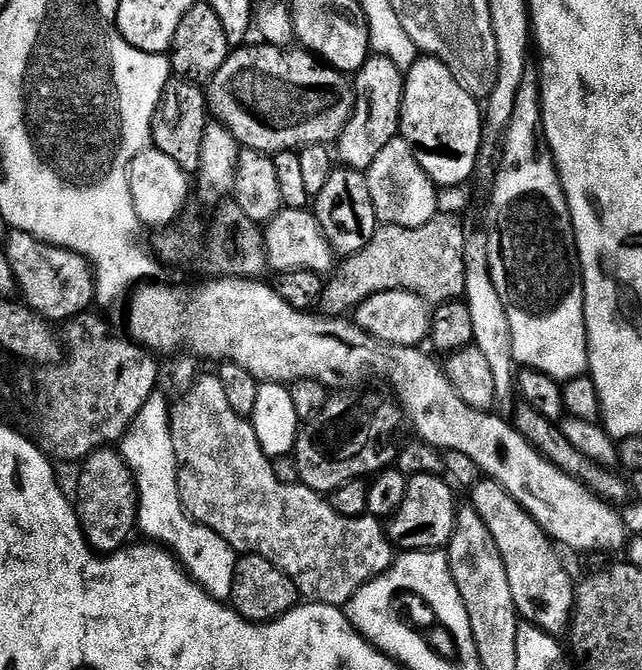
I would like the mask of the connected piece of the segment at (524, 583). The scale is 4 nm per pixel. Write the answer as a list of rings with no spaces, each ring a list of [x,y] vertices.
[[[481,479],[471,494],[475,511],[492,532],[494,542],[502,554],[517,612],[536,628],[549,632],[551,636],[563,637],[563,632],[565,635],[572,627],[578,584],[572,581],[560,557],[561,549],[545,532],[544,527],[497,480]]]

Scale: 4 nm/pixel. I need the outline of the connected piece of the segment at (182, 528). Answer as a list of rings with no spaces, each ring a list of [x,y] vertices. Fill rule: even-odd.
[[[157,390],[152,393],[152,397],[146,402],[146,406],[142,408],[138,414],[138,418],[134,420],[131,427],[128,428],[128,433],[124,435],[124,439],[119,441],[118,444],[119,453],[127,461],[129,467],[132,468],[132,471],[135,473],[135,477],[138,481],[139,487],[139,521],[138,528],[139,531],[144,531],[151,541],[159,542],[161,545],[167,546],[173,553],[176,553],[182,560],[183,563],[187,566],[187,569],[191,572],[191,575],[195,577],[199,583],[203,584],[217,599],[227,599],[233,595],[234,589],[236,587],[236,565],[238,563],[238,553],[235,548],[230,547],[230,545],[225,542],[221,536],[216,532],[211,532],[205,524],[200,524],[198,521],[188,513],[188,509],[184,506],[184,499],[180,493],[180,457],[178,455],[178,440],[174,435],[174,428],[172,432],[172,416],[168,413],[168,396],[163,390]]]

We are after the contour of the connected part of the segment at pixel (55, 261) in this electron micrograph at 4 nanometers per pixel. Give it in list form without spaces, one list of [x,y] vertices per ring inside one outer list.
[[[14,230],[6,241],[6,255],[14,266],[25,305],[51,322],[83,315],[96,298],[95,272],[85,256],[67,250],[44,250],[41,241],[29,232]]]

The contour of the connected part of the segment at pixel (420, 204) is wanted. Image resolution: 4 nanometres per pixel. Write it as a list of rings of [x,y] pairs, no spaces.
[[[394,136],[377,156],[373,157],[368,168],[368,185],[375,202],[377,219],[383,225],[402,226],[416,229],[430,223],[439,215],[439,187],[417,162],[415,149],[403,136]]]

